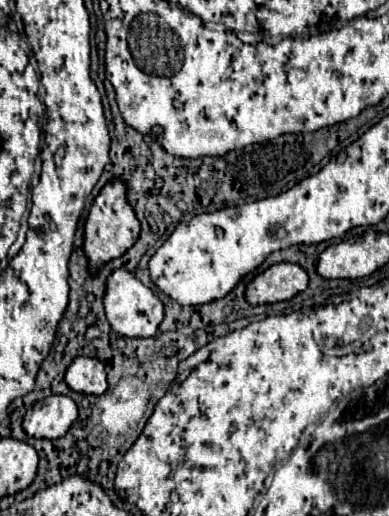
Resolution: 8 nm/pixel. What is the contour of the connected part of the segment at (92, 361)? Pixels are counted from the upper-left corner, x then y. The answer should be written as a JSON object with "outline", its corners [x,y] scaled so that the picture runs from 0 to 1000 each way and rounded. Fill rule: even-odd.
{"outline":[[[206,690],[195,694],[170,721],[170,744],[190,760],[216,760],[216,764],[267,764],[278,752],[272,740],[272,717],[267,705],[247,694]]]}

